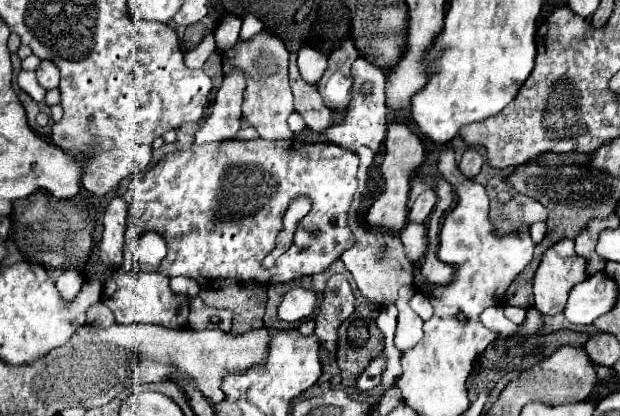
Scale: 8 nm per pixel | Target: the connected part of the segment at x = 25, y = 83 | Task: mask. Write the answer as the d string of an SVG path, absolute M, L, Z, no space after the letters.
M20 72L20 76L18 76L18 84L20 84L20 88L28 94L28 96L32 96L36 102L42 102L44 100L44 96L46 96L46 90L36 82L36 76L34 76L34 72Z

